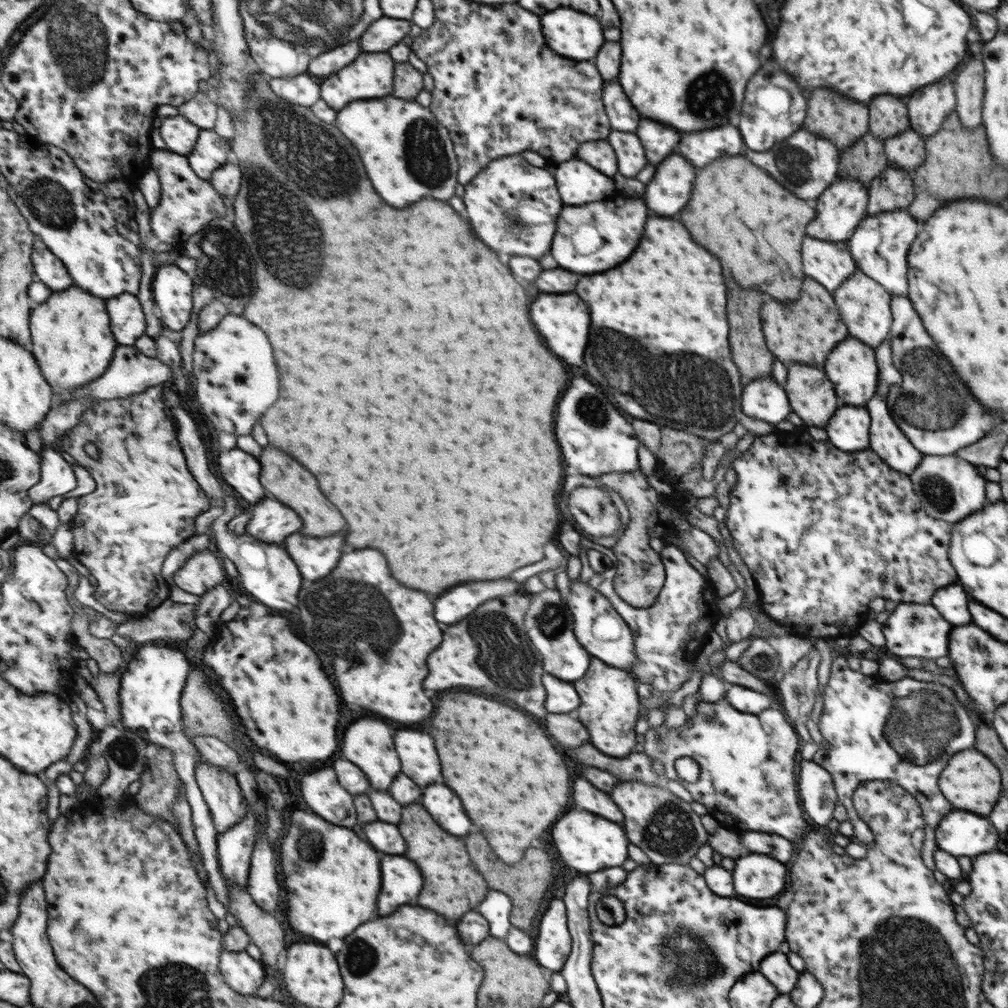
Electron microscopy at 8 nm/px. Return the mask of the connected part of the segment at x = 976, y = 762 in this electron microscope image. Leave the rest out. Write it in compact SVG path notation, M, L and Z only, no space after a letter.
M972 750L972 752L958 752L956 756L952 756L948 768L944 768L944 772L940 774L940 788L944 788L944 796L948 796L948 800L952 800L956 808L988 816L994 804L998 802L1002 784L998 768L984 754Z

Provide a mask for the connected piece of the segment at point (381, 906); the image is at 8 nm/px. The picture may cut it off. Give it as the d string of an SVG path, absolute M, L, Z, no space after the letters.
M404 856L382 858L382 892L378 896L378 914L388 916L402 904L408 904L422 890L418 866Z

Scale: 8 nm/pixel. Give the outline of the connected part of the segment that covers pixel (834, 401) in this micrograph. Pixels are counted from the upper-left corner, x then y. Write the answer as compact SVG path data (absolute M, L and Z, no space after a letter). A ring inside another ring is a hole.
M796 362L787 367L784 383L792 410L803 420L805 427L824 428L838 408L838 398L824 370Z

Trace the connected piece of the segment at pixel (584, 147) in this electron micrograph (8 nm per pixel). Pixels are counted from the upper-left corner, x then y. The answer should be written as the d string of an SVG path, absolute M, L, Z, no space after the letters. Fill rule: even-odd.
M607 139L582 143L577 158L591 164L606 176L614 176L618 172L615 148L608 144Z

